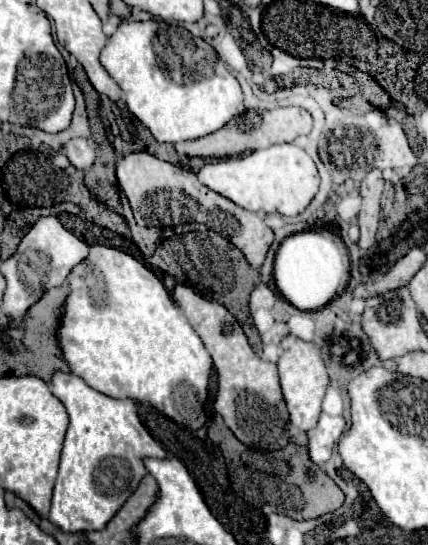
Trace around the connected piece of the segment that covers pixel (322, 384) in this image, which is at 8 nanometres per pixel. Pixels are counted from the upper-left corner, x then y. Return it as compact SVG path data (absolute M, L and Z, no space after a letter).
M286 336L282 340L282 348L284 348L284 354L278 360L278 372L280 372L282 394L290 412L290 424L308 432L318 422L320 404L330 382L328 372L326 372L320 348L314 342L304 342L296 336Z

